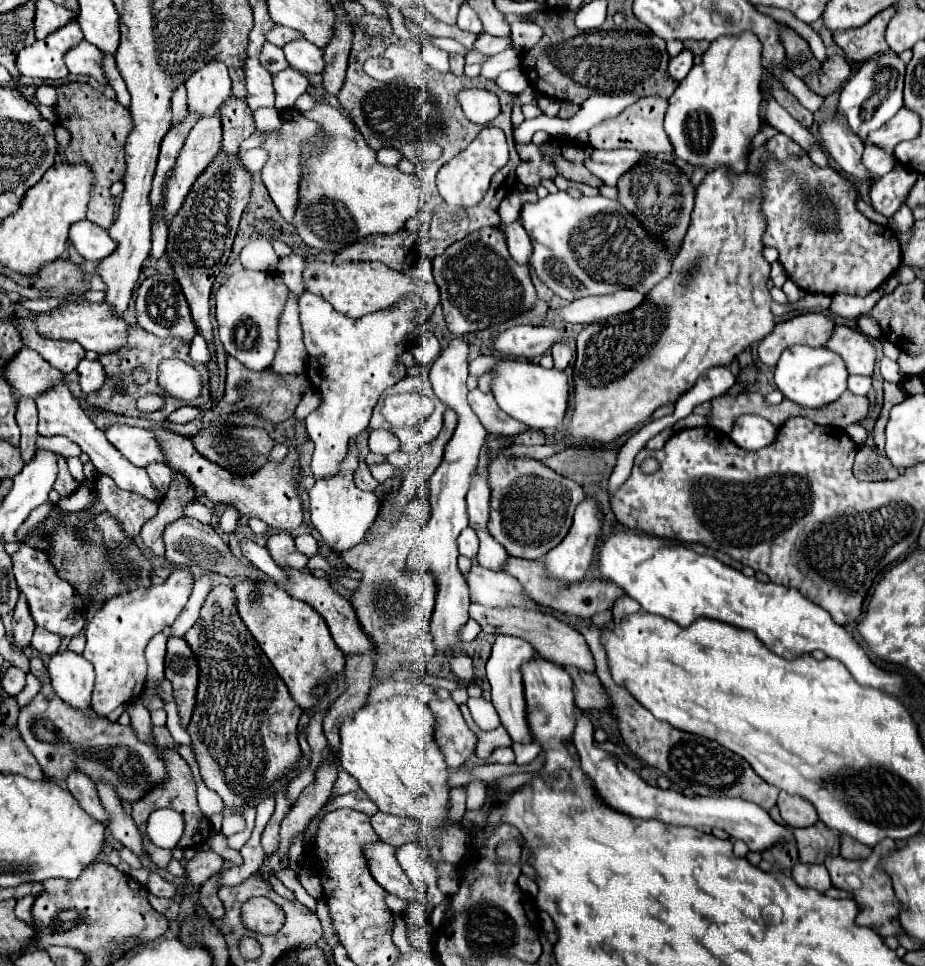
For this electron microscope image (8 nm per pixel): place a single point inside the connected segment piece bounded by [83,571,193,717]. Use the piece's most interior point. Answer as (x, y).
(117, 636)

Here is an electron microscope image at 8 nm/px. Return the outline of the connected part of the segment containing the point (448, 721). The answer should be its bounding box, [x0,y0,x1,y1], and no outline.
[429,699,477,767]

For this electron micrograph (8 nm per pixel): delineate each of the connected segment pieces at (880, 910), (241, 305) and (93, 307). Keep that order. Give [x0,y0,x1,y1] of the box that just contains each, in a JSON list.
[[825,839,905,937],[215,269,289,371],[37,301,129,355]]

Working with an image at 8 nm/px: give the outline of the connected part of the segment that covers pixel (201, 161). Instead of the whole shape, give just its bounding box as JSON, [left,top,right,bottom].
[163,113,222,221]

